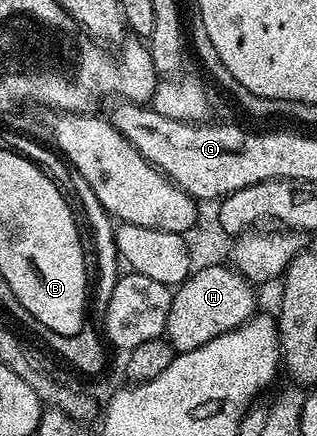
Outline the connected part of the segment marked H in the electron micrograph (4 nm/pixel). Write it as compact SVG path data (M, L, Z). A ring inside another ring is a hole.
M224 263L189 273L181 285L175 286L172 295L164 328L167 341L177 353L185 353L202 347L202 343L210 343L210 339L218 339L218 335L234 331L257 312L256 293L252 289L255 289L253 282Z

